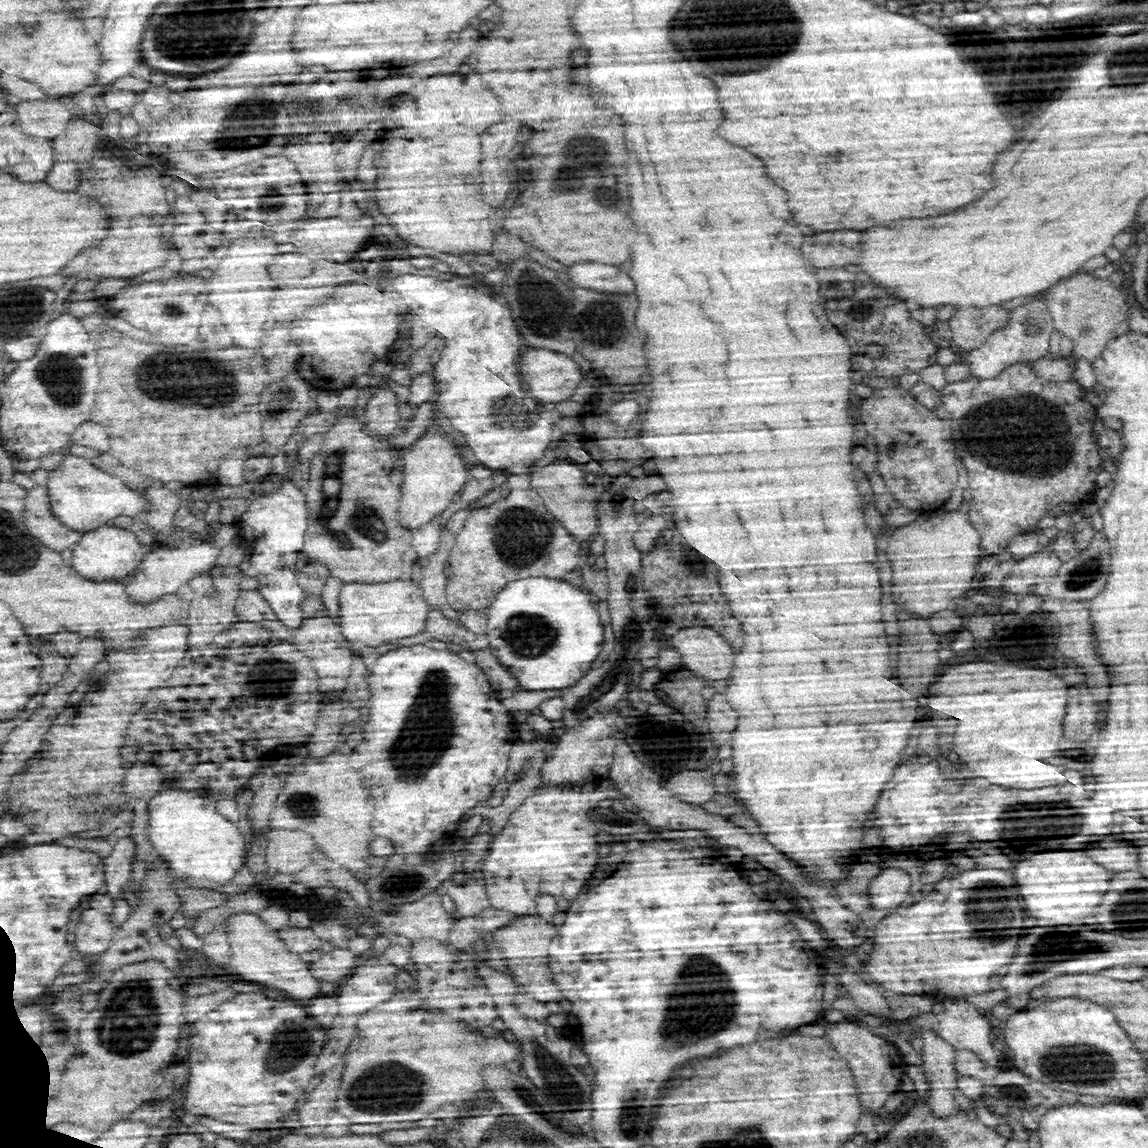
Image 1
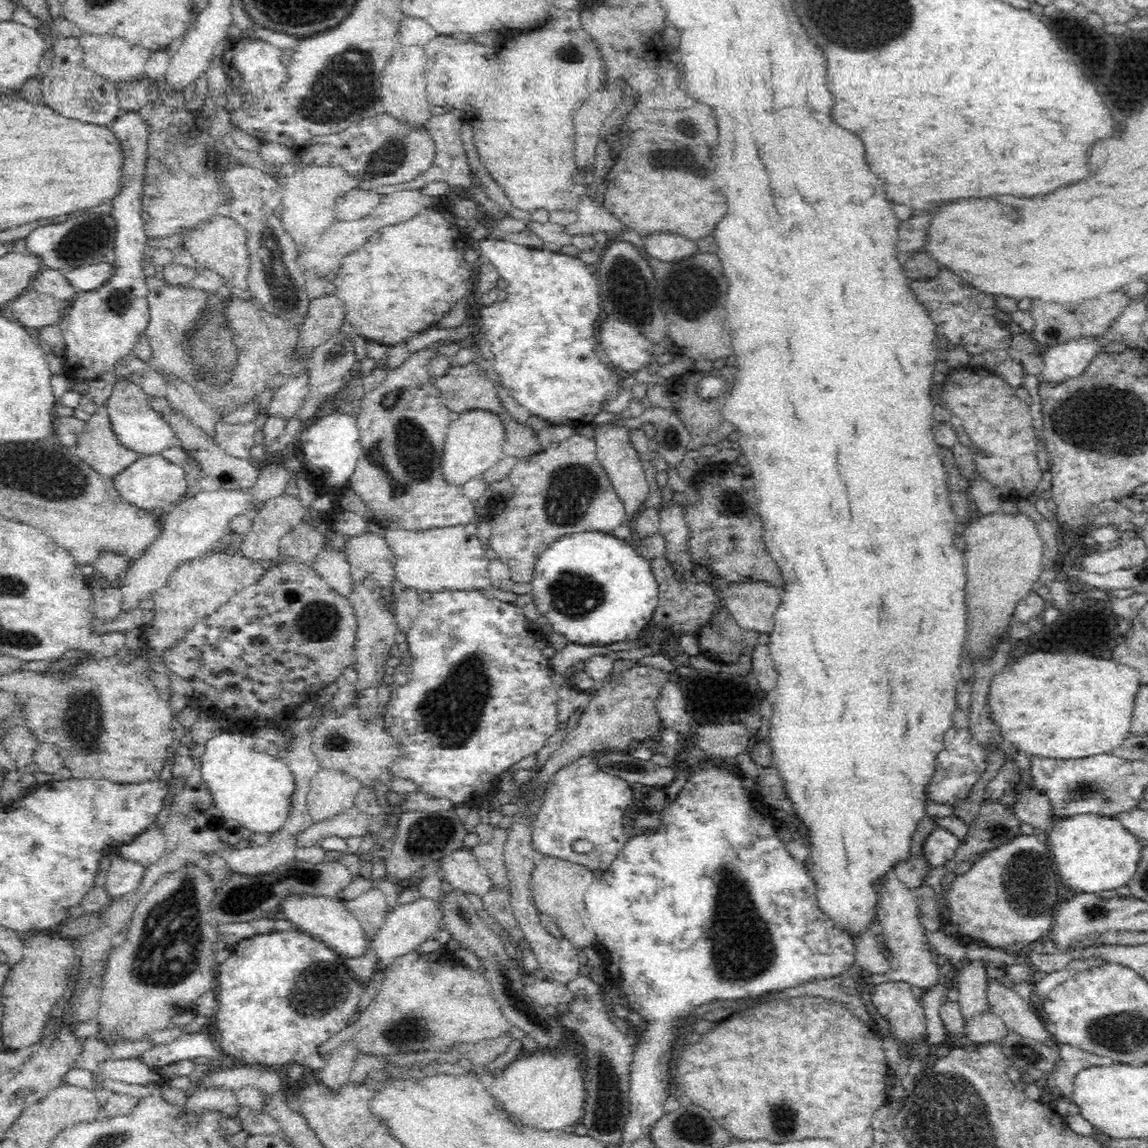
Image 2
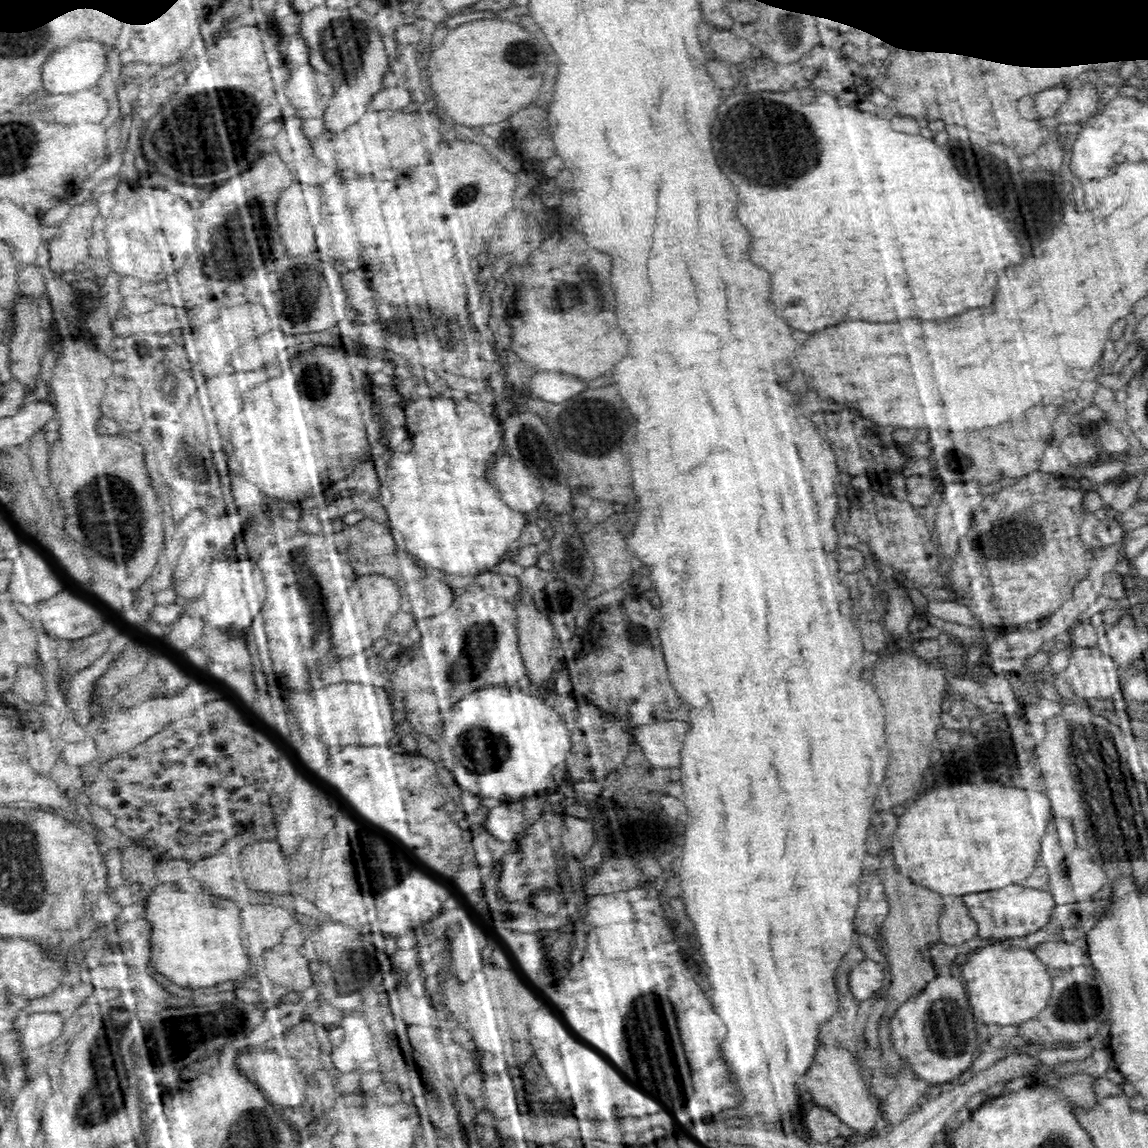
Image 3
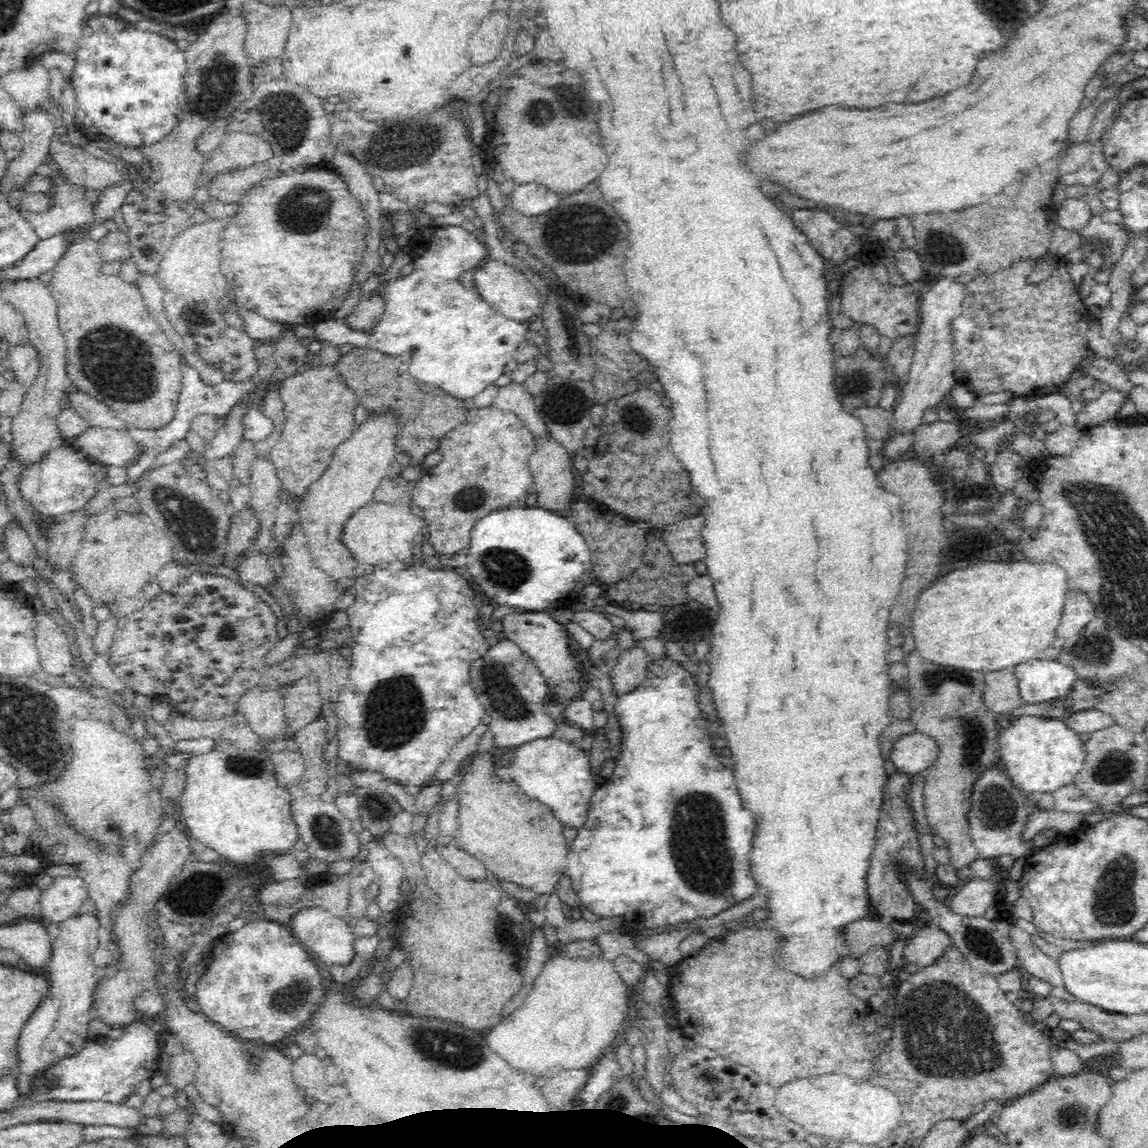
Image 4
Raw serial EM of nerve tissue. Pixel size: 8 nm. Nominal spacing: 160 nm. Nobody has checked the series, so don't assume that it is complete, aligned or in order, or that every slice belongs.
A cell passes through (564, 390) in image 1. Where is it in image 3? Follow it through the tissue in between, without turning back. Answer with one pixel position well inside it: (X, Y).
(518, 488)

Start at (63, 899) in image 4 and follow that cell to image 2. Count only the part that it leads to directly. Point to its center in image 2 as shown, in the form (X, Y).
(123, 875)

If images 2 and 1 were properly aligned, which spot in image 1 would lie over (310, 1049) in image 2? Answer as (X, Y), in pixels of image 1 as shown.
(277, 1105)

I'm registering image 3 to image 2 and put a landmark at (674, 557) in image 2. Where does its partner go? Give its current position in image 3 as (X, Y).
(583, 704)

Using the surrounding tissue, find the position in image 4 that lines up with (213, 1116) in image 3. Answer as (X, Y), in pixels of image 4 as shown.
(256, 969)

